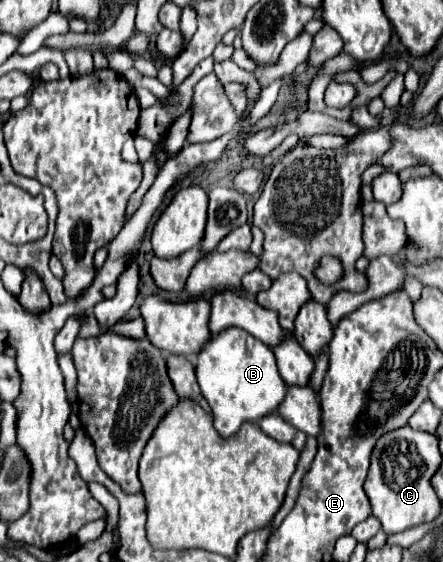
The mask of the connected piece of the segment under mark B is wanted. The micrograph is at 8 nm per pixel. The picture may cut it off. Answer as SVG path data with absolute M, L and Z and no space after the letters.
M226 328L224 332L210 336L196 356L196 380L202 396L210 404L214 426L222 438L234 434L244 420L256 422L258 418L276 412L286 396L286 384L278 374L272 350L240 328Z

